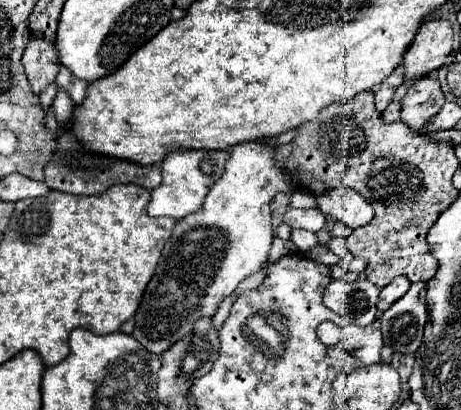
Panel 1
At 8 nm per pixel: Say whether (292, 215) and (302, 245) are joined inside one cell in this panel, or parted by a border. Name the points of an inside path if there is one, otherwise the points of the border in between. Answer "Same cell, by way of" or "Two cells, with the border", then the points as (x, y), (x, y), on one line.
Two cells, with the border (293, 228), (304, 229), (305, 231), (312, 231), (313, 233), (317, 234)

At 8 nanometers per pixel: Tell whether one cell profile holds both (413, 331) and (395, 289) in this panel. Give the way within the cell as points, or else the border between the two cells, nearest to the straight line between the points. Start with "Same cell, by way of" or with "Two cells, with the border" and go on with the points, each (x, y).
Two cells, with the border (379, 315), (387, 311), (395, 301), (398, 301), (409, 290), (412, 283)

